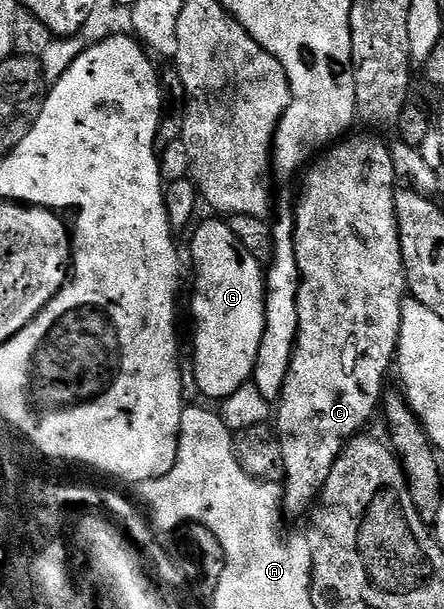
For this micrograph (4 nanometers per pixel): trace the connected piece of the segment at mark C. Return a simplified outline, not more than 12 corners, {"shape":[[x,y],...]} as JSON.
{"shape":[[349,136],[295,209],[275,410],[308,511],[383,402],[407,297],[393,152]]}

